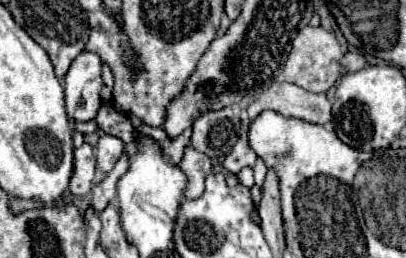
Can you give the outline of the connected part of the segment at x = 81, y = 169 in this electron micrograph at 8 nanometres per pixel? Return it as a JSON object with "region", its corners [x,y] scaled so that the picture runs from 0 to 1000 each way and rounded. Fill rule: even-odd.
{"region":[[[204,554],[200,570],[190,570],[185,578],[185,663],[170,709],[170,733],[180,756],[214,756],[224,740],[229,694],[234,694],[234,647],[239,647],[239,616],[234,616],[229,570],[219,554]]]}

